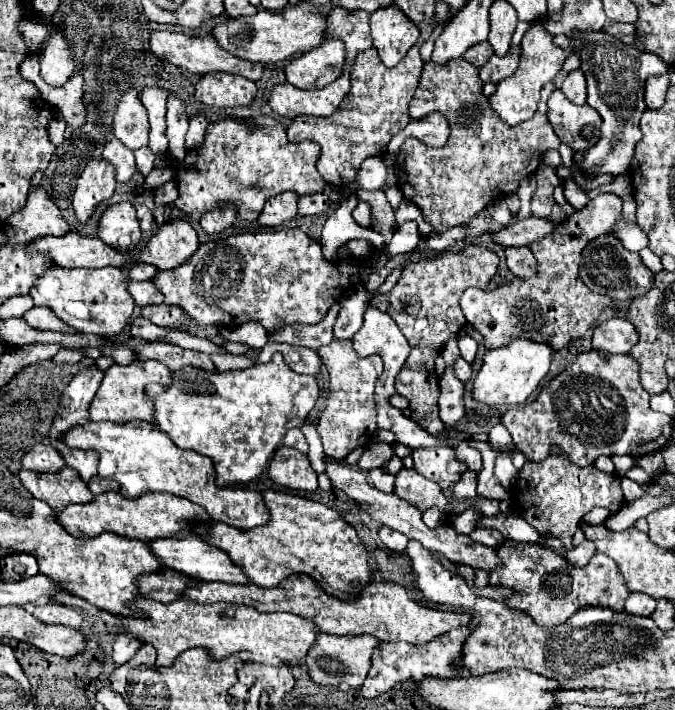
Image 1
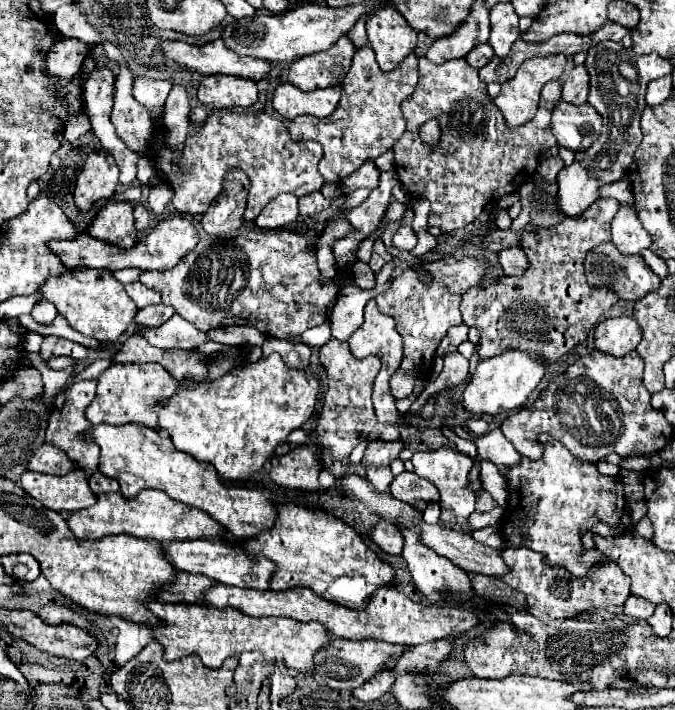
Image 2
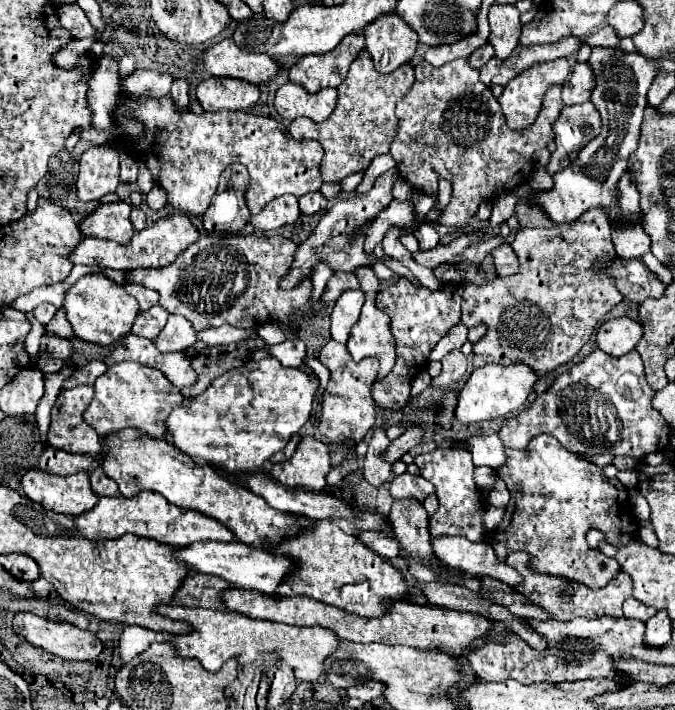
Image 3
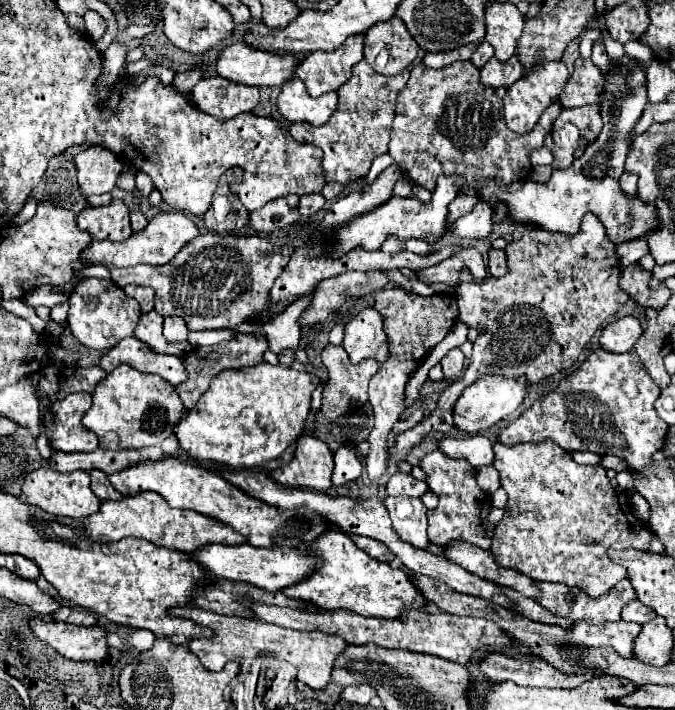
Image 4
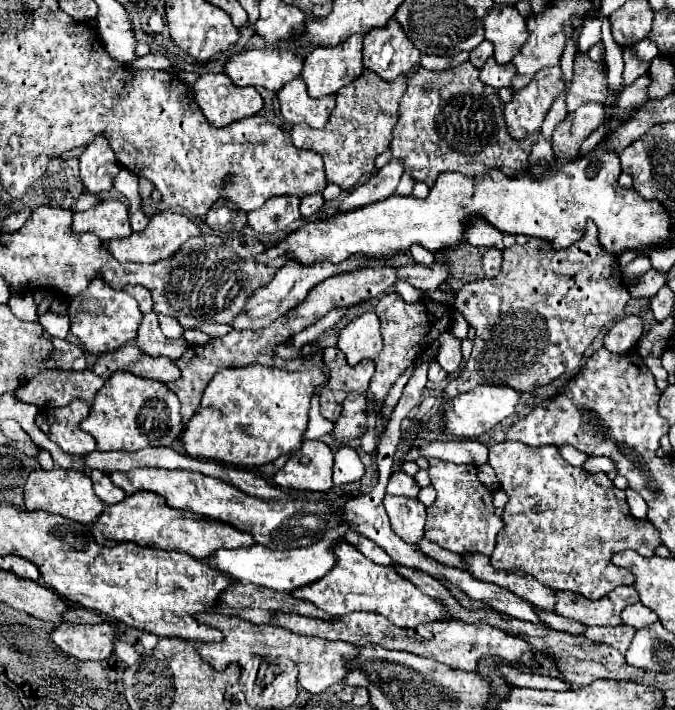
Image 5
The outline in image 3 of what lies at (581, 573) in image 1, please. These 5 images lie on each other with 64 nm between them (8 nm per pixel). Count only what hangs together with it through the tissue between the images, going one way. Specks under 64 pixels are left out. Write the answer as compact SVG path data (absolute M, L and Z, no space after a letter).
M510 552L506 562L524 578L522 584L518 584L516 588L528 598L532 600L532 604L540 606L552 620L572 620L578 616L588 616L588 618L596 618L596 616L622 616L622 604L626 598L632 596L632 580L626 576L626 572L618 572L604 588L592 590L586 584L576 584L574 580L568 580L564 576L552 576L546 572L538 572L528 568L532 556L528 552Z

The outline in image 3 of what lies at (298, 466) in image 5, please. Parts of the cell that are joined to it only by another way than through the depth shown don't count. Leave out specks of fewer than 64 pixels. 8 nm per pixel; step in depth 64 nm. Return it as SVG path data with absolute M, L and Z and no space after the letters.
M304 436L294 452L294 456L282 464L272 466L272 478L286 488L304 488L304 490L322 490L326 486L324 476L330 472L328 446L314 438Z

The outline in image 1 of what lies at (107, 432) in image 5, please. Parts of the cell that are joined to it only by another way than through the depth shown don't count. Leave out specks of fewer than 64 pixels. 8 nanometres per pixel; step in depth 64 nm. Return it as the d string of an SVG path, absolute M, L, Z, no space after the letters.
M144 360L144 362L134 362L128 366L122 364L112 364L104 372L104 380L90 404L90 420L100 422L100 420L110 420L110 422L132 422L132 420L150 420L152 422L152 404L148 404L148 398L144 396L144 386L158 382L158 384L168 384L170 380L170 370L156 362L156 360Z

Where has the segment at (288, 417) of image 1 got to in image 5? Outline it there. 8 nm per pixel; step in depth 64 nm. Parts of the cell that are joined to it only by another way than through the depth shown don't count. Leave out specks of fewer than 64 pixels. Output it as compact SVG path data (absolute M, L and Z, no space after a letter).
M260 364L220 370L208 384L202 396L200 408L194 412L194 416L184 426L180 440L184 444L186 454L192 458L214 460L214 462L228 464L234 468L252 468L252 466L268 464L282 454L298 452L304 440L304 430L308 426L310 398L324 380L326 376L320 370L288 372L288 370L268 368Z

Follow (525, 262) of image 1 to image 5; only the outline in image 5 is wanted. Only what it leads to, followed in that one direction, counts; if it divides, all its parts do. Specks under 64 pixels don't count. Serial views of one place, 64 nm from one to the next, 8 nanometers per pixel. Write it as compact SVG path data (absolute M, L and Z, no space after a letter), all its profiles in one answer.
M490 248L490 250L484 254L482 266L484 266L484 276L486 276L486 278L498 276L498 274L500 274L500 268L502 268L502 250Z

